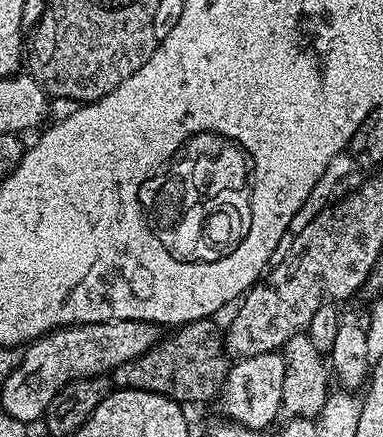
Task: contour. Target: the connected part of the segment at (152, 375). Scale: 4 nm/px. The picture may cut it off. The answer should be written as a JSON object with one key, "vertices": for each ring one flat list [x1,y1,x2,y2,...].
{"vertices":[[211,320,189,322,178,327,162,339,160,345,137,356,137,360,125,360,113,372,113,382,120,390,144,390,157,392,177,403,207,402,220,397,227,380,229,358,225,353,225,338]]}

